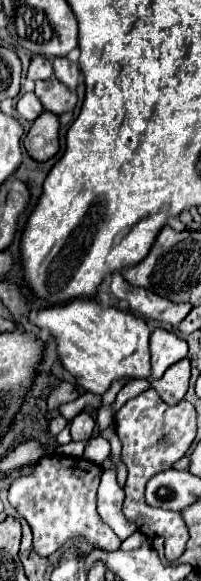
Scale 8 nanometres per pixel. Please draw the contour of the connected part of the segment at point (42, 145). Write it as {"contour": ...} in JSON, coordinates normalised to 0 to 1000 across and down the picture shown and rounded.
{"contour":[[[214,193],[114,238],[124,258],[184,279],[234,279],[294,262],[294,203],[264,193]]]}

